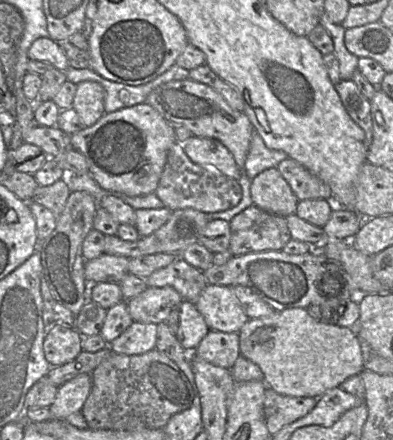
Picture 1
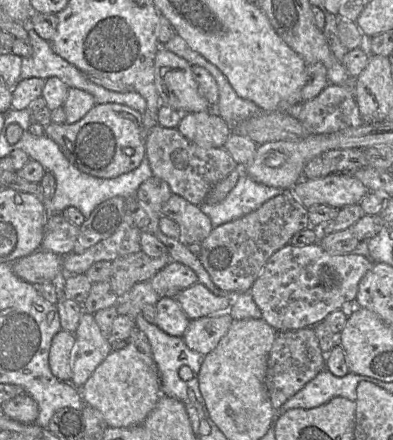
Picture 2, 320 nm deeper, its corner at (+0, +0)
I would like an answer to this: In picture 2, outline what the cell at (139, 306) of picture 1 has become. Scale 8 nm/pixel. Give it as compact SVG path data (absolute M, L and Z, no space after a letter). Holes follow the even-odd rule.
M171 261L150 280L159 298L175 298L182 290L198 282L196 273L188 266Z

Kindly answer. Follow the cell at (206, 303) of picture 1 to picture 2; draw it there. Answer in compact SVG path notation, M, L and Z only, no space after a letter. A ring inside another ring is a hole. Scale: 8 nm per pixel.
M198 282L182 290L175 299L190 320L226 312L232 301L228 296L215 295Z

